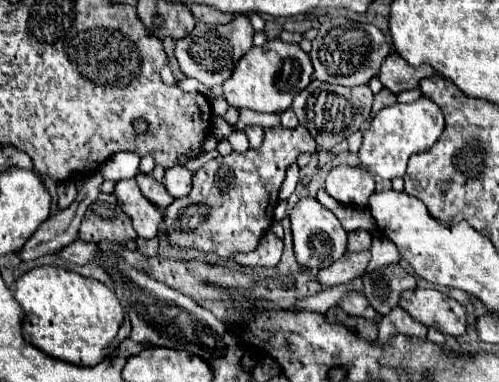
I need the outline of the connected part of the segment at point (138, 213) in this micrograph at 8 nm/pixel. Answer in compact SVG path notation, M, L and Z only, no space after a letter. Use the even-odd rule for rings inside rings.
M120 180L116 184L114 194L118 196L120 208L132 218L136 232L140 238L154 238L158 234L158 228L164 220L164 210L148 202L140 188L136 186L136 180Z

